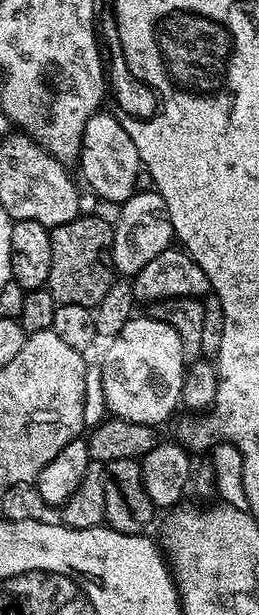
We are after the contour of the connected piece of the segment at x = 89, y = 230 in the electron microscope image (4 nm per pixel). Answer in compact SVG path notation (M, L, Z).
M80 215L69 223L56 225L51 229L53 263L49 267L46 288L60 305L80 304L91 309L101 303L113 282L113 273L105 254L108 252L113 236L113 225L109 220Z

